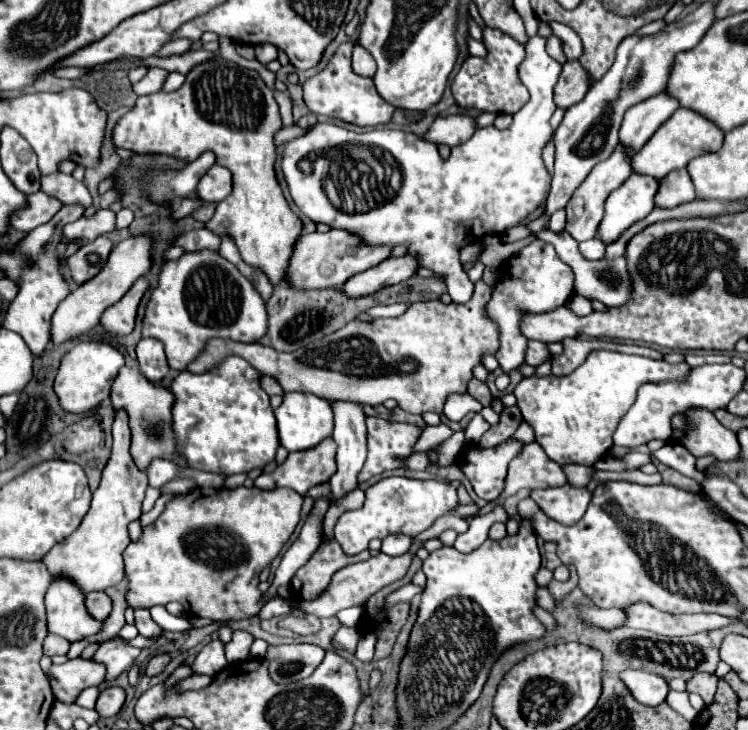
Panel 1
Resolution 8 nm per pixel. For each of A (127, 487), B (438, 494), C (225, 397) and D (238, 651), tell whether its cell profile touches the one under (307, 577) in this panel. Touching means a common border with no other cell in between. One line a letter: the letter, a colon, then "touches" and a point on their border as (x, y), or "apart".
A: apart
B: touches (346, 553)
C: apart
D: apart

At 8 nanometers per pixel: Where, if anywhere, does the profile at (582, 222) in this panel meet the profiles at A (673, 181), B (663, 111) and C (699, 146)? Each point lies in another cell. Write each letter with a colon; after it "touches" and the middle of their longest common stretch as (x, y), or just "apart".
A: apart
B: touches (627, 147)
C: touches (631, 163)

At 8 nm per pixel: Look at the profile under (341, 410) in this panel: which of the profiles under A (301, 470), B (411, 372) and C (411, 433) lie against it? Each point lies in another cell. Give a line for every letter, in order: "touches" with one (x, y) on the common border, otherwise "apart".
A: touches (335, 458)
B: touches (348, 401)
C: touches (366, 449)

